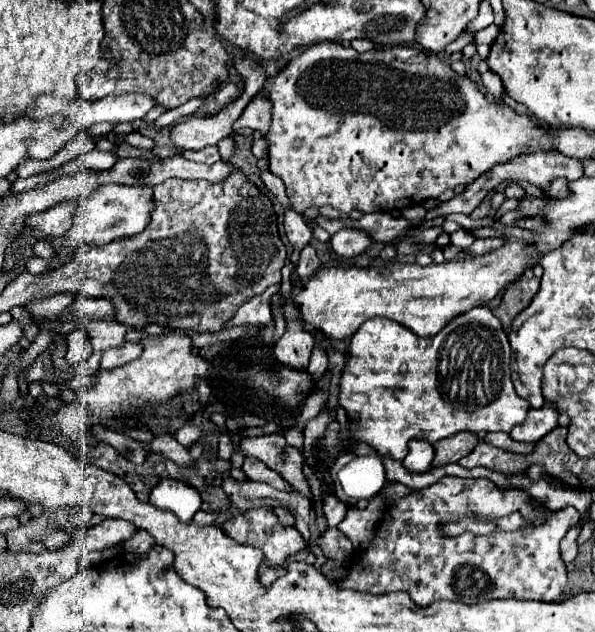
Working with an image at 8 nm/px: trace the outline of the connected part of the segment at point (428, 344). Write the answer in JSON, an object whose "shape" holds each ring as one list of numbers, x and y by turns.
{"shape":[[484,305,456,315,434,337,414,335,410,329,400,327,400,323,394,323,392,319,376,317,362,323,360,331,352,337,350,361,340,377,338,401,348,415,360,415,360,431,354,435,356,441,372,445,384,457,404,459,408,453,408,439,426,439,436,443,438,439,460,431,508,433,514,425,522,423,530,405,514,391,510,363,512,351,508,335,502,329,500,319]]}

